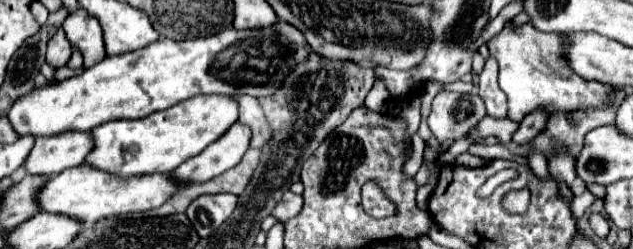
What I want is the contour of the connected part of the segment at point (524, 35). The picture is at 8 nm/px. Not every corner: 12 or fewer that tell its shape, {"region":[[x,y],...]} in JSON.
{"region":[[529,23],[487,43],[507,119],[607,109],[615,87],[569,69],[561,33]]}

